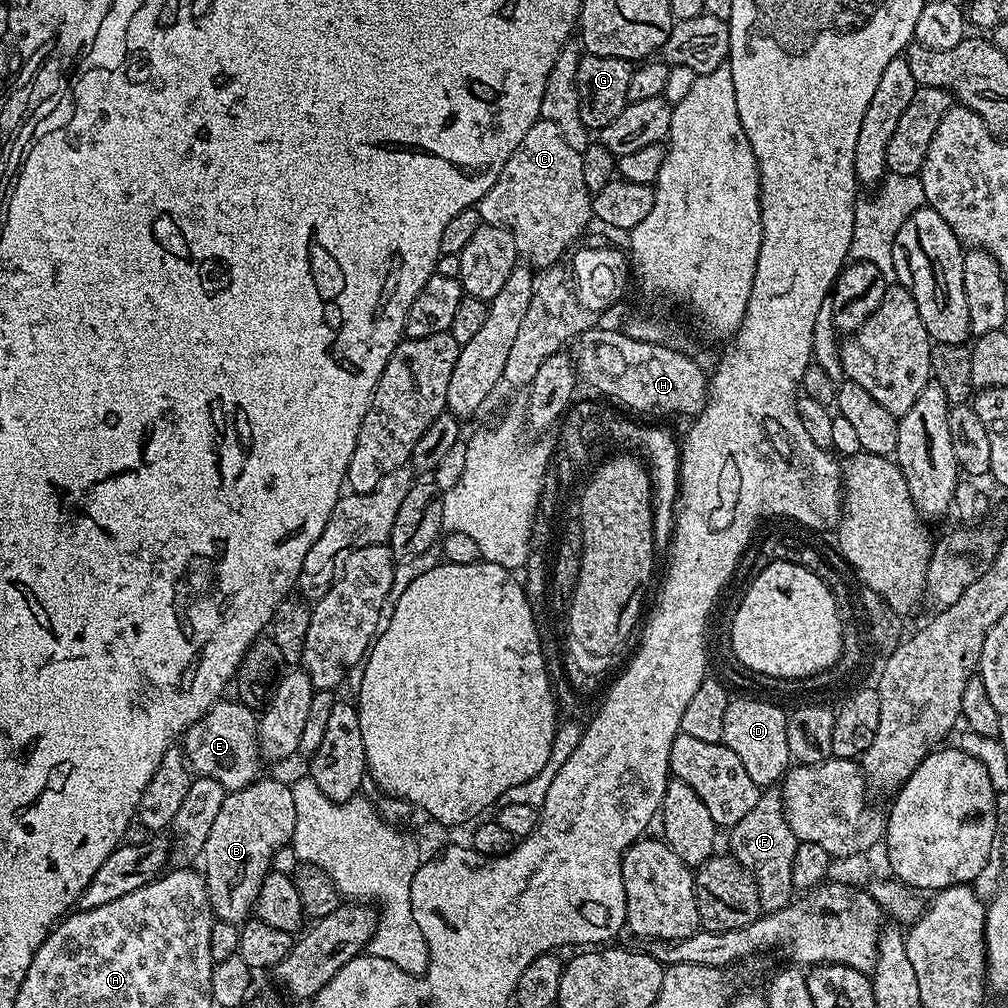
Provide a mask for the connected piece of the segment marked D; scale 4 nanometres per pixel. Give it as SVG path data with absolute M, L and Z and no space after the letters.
M744 696L741 700L729 699L726 706L726 719L722 721L722 742L734 750L734 754L738 754L746 774L750 774L752 781L761 790L783 781L784 773L790 767L792 755L790 742L786 742L787 721L788 712L768 700L751 700Z

